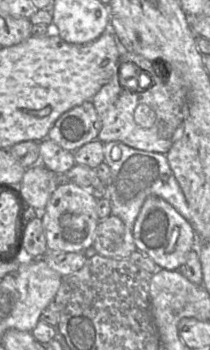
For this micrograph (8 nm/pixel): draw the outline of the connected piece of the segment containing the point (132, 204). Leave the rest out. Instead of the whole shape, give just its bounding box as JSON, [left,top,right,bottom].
[103,141,191,230]

